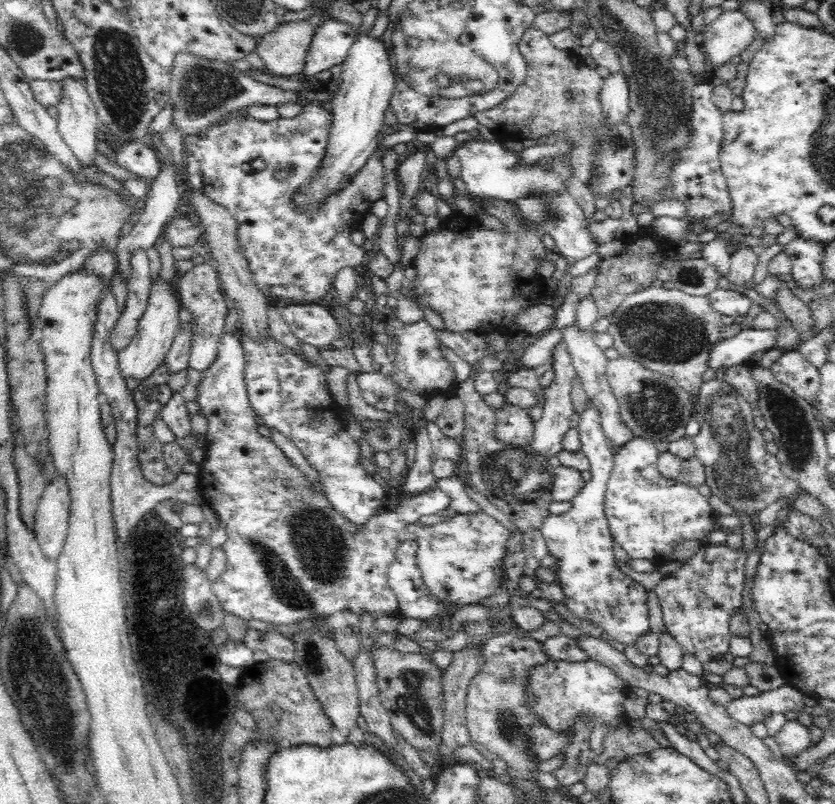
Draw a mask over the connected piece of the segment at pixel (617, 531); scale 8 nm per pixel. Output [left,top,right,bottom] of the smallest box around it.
[604,436,718,563]

